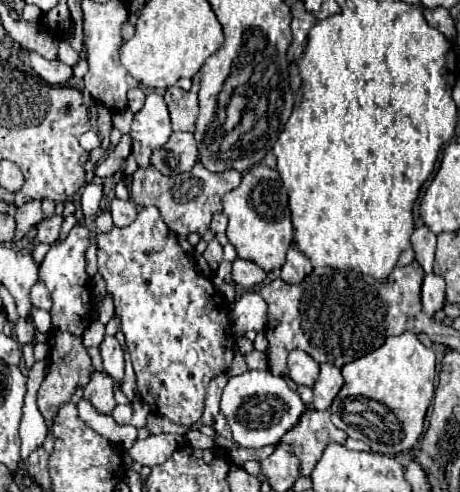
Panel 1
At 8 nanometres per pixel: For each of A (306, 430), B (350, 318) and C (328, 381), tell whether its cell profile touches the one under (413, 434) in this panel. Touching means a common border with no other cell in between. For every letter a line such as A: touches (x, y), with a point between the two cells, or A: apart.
A: touches (335, 425)
B: touches (378, 347)
C: touches (339, 390)

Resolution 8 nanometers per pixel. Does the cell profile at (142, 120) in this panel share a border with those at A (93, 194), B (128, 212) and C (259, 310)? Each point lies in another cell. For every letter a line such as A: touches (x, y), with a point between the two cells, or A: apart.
A: apart
B: apart
C: apart

